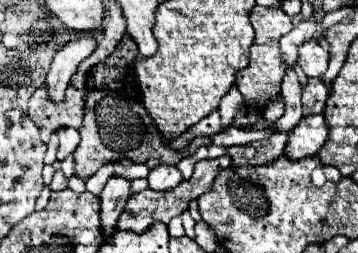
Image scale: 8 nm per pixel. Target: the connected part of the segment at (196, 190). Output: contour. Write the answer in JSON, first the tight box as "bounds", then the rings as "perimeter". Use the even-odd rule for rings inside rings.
{"bounds":[119,156,231,234],"perimeter":[[[221,156],[221,158],[215,158],[215,160],[201,160],[197,166],[195,166],[195,172],[191,176],[191,180],[183,180],[177,188],[173,188],[173,192],[153,192],[151,188],[131,196],[127,200],[127,206],[125,206],[125,212],[121,214],[121,220],[119,220],[119,230],[131,230],[135,234],[143,234],[147,232],[155,222],[163,222],[163,224],[169,224],[171,218],[179,216],[181,212],[185,212],[189,208],[189,202],[191,200],[197,200],[201,194],[205,194],[211,184],[213,184],[213,178],[223,170],[231,166],[231,158],[229,156]]]}

